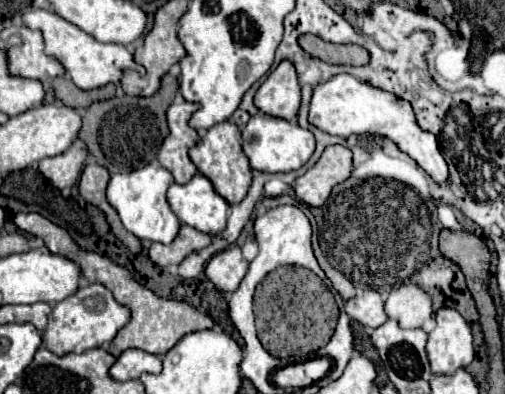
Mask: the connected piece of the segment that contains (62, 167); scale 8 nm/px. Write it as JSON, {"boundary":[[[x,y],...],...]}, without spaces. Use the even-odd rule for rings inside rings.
{"boundary":[[[76,139],[64,153],[42,159],[40,173],[58,189],[72,187],[78,183],[78,175],[82,173],[86,157],[88,157],[86,145],[80,139]]]}

